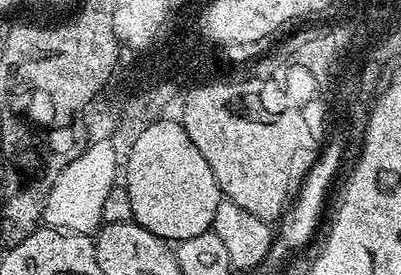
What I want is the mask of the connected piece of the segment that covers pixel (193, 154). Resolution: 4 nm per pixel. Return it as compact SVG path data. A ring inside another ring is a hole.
M175 120L153 122L135 134L130 146L131 155L125 158L125 185L129 200L133 200L134 221L149 232L168 240L182 240L210 230L217 204L221 201L219 185L205 156L201 156L193 140L189 140L182 125Z

